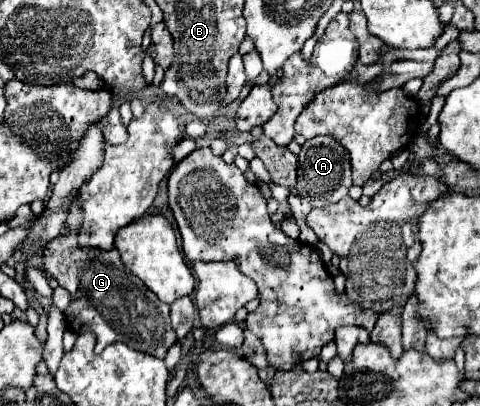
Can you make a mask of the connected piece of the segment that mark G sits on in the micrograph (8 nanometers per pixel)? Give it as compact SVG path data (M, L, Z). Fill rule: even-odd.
M76 198L66 214L66 222L64 226L68 228L68 234L60 234L56 236L44 250L42 254L42 268L46 272L48 278L56 278L58 284L62 288L66 288L70 294L72 294L72 302L70 302L70 310L66 310L66 320L68 320L68 328L74 330L76 334L82 334L82 332L94 332L98 342L96 342L96 352L100 354L108 344L114 344L114 342L124 342L128 344L130 348L134 350L140 350L140 352L146 352L146 354L152 354L152 356L158 356L158 358L164 358L168 348L176 342L176 334L170 326L170 306L160 302L158 296L148 290L144 286L142 280L138 280L126 266L124 262L120 260L120 254L116 248L112 250L98 250L98 248L86 248L86 246L80 246L78 244L78 232L82 228L82 210L80 210L80 198Z

